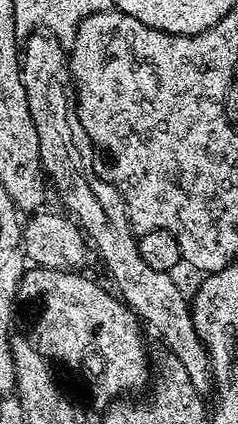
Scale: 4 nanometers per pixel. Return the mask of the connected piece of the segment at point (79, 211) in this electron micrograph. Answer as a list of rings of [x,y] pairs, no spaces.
[[[27,36],[21,50],[20,66],[22,68],[22,83],[29,101],[29,112],[33,124],[37,127],[39,158],[42,160],[44,173],[62,202],[63,207],[80,226],[88,241],[97,248],[102,262],[105,264],[121,300],[134,312],[142,323],[148,324],[159,334],[166,345],[166,351],[174,354],[185,366],[191,384],[199,394],[207,396],[212,393],[213,379],[211,376],[211,361],[207,350],[199,336],[191,318],[190,301],[184,296],[178,284],[171,278],[169,272],[157,272],[145,263],[140,254],[140,248],[135,231],[128,219],[126,202],[121,199],[118,191],[109,191],[108,183],[98,180],[95,172],[95,147],[92,145],[80,124],[78,109],[74,105],[71,93],[71,75],[69,58],[64,45],[53,37]]]

